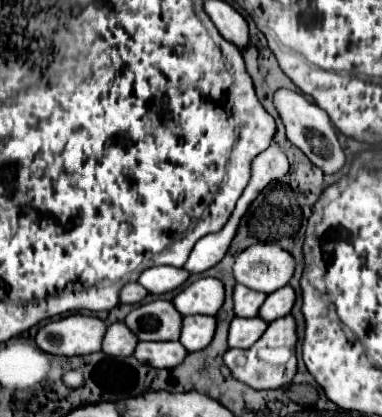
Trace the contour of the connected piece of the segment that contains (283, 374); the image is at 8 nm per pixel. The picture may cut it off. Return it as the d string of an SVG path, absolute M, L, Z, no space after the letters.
M293 316L277 318L267 326L263 336L251 348L247 348L247 350L227 350L223 354L223 362L231 370L231 376L235 380L241 380L243 384L247 384L255 390L281 388L285 384L291 384L291 380L295 376L295 358L291 358L295 352L295 342L297 342L297 334L295 334Z

